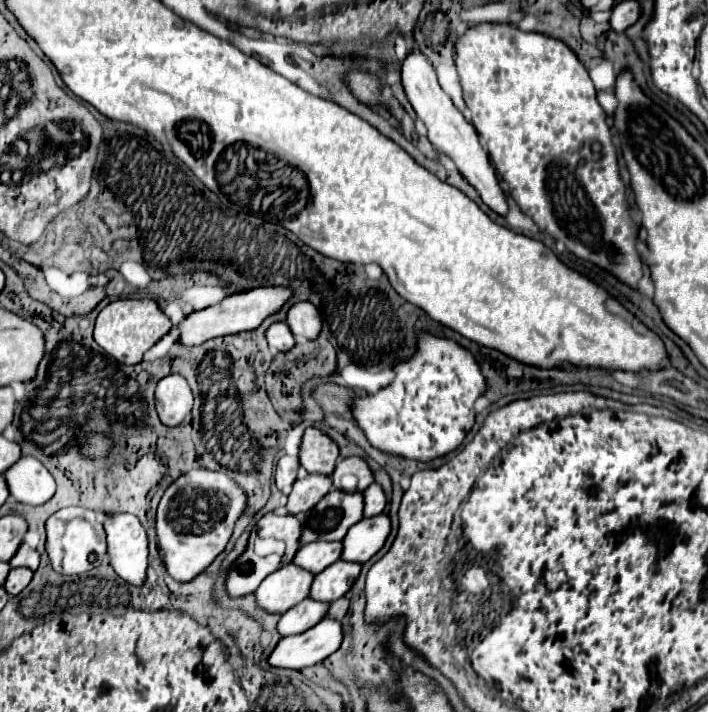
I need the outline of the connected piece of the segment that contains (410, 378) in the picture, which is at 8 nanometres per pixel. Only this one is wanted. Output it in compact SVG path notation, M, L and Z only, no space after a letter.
M416 333L416 351L392 365L394 381L376 393L356 395L350 413L368 443L380 453L428 463L454 451L476 423L474 401L486 391L486 377L472 353L452 339Z

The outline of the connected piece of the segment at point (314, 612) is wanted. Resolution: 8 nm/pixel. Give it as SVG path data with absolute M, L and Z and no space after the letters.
M304 599L302 603L282 613L278 621L278 633L282 637L288 637L288 635L298 635L302 631L308 631L318 621L322 621L326 609L328 609L328 603L316 603L314 599Z

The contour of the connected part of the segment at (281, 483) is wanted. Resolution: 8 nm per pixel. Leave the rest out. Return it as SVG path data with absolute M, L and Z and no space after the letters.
M284 455L278 459L276 463L276 473L274 473L274 479L276 479L276 487L288 495L290 489L292 489L292 483L296 481L296 475L298 475L298 459L296 457L290 457L290 455Z

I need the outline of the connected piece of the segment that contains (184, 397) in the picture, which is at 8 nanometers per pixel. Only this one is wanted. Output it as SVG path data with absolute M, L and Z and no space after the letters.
M180 375L162 377L156 385L154 401L162 423L182 423L192 411L192 391Z

